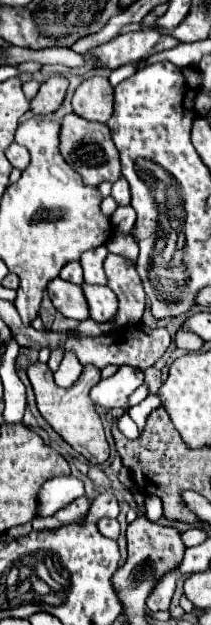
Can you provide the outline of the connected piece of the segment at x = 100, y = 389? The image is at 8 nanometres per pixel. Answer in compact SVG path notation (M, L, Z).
M121 367L113 377L101 379L89 393L95 405L113 409L129 409L129 395L143 385L143 371L135 367Z

